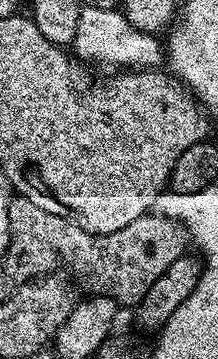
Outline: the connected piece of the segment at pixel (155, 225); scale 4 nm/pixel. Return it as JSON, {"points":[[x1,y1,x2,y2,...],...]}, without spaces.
{"points":[[151,211,145,217,136,219,136,223,128,223,128,227,120,227,120,231,112,231,112,235,92,235,60,215,50,217,50,221,58,225,58,261,67,270,71,269,69,272,77,278,80,285,82,280,83,290,90,289,86,291,99,297,110,297,122,307,137,305,144,291,148,291,148,287,152,287,152,283,156,283,156,279,160,279,160,275,164,275,164,271,168,271,168,267,172,267,176,259,187,256,188,246,192,241,185,225,162,216,158,211]]}

